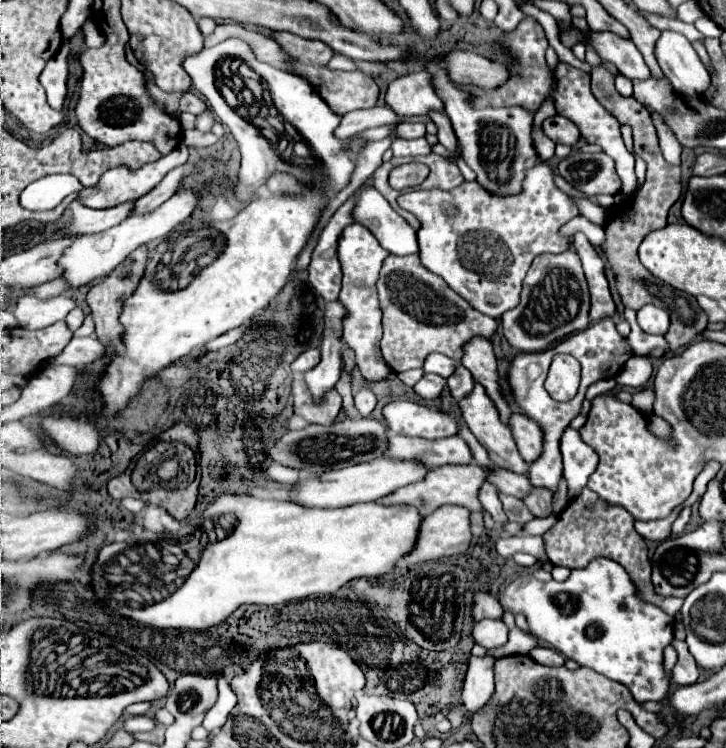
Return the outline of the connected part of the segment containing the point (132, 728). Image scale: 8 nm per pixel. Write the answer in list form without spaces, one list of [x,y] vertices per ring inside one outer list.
[[[139,715],[139,717],[129,717],[123,723],[123,729],[127,732],[146,732],[151,731],[155,727],[155,721],[147,715]]]

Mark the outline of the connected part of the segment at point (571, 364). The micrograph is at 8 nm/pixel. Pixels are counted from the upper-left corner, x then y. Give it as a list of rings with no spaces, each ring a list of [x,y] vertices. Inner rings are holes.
[[[557,355],[551,363],[545,389],[557,401],[569,401],[577,395],[579,389],[579,371],[581,365],[569,355]]]

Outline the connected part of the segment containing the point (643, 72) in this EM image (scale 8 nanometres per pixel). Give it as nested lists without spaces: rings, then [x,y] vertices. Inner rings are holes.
[[[575,25],[563,29],[559,33],[559,39],[569,49],[577,43],[593,47],[603,61],[613,63],[619,73],[629,79],[649,77],[649,67],[631,39],[623,39],[611,31],[581,31]]]

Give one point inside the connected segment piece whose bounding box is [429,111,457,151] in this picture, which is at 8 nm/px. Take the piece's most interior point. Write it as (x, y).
(445, 132)

